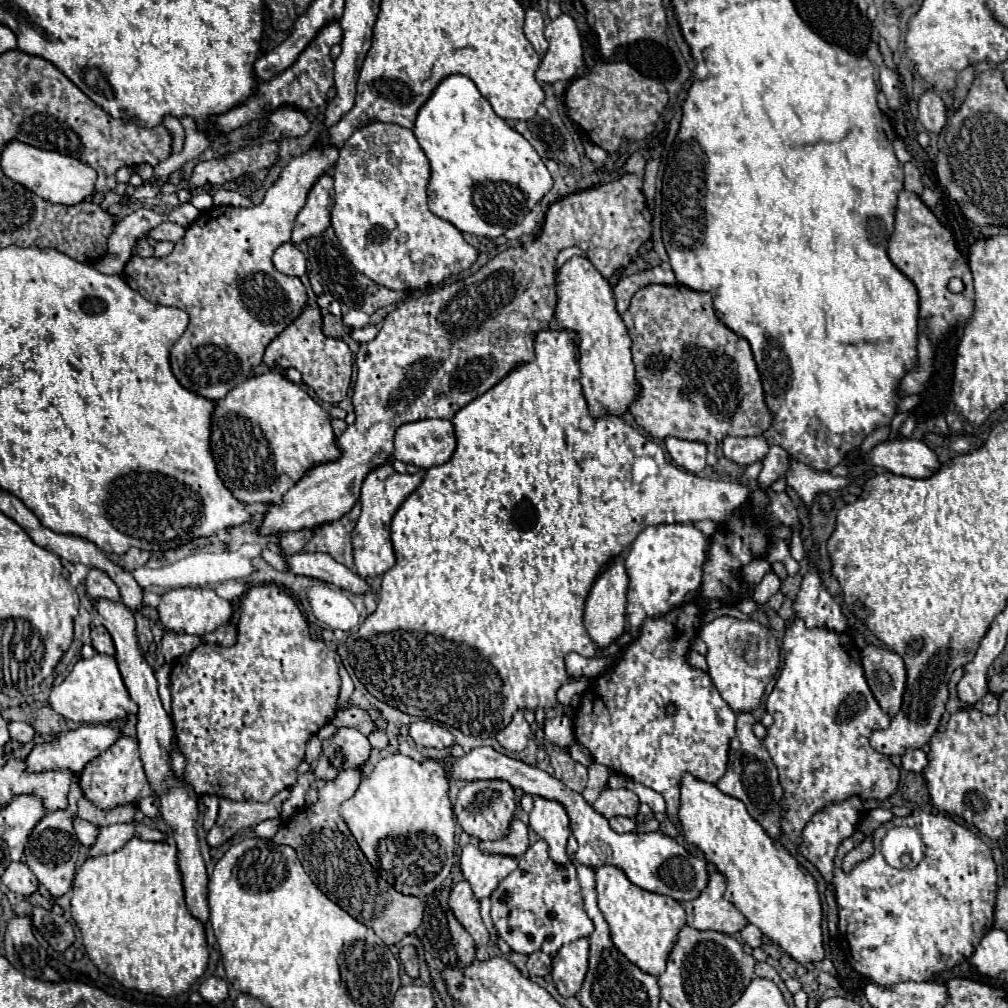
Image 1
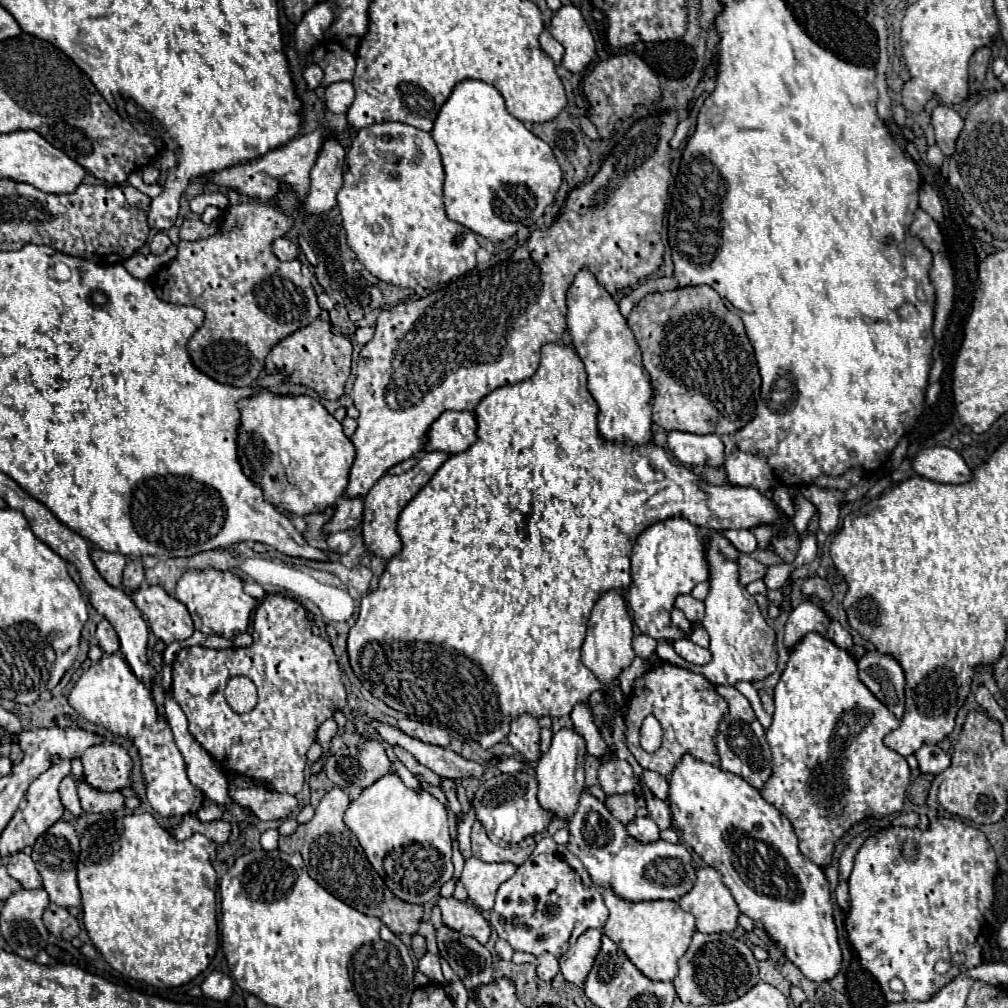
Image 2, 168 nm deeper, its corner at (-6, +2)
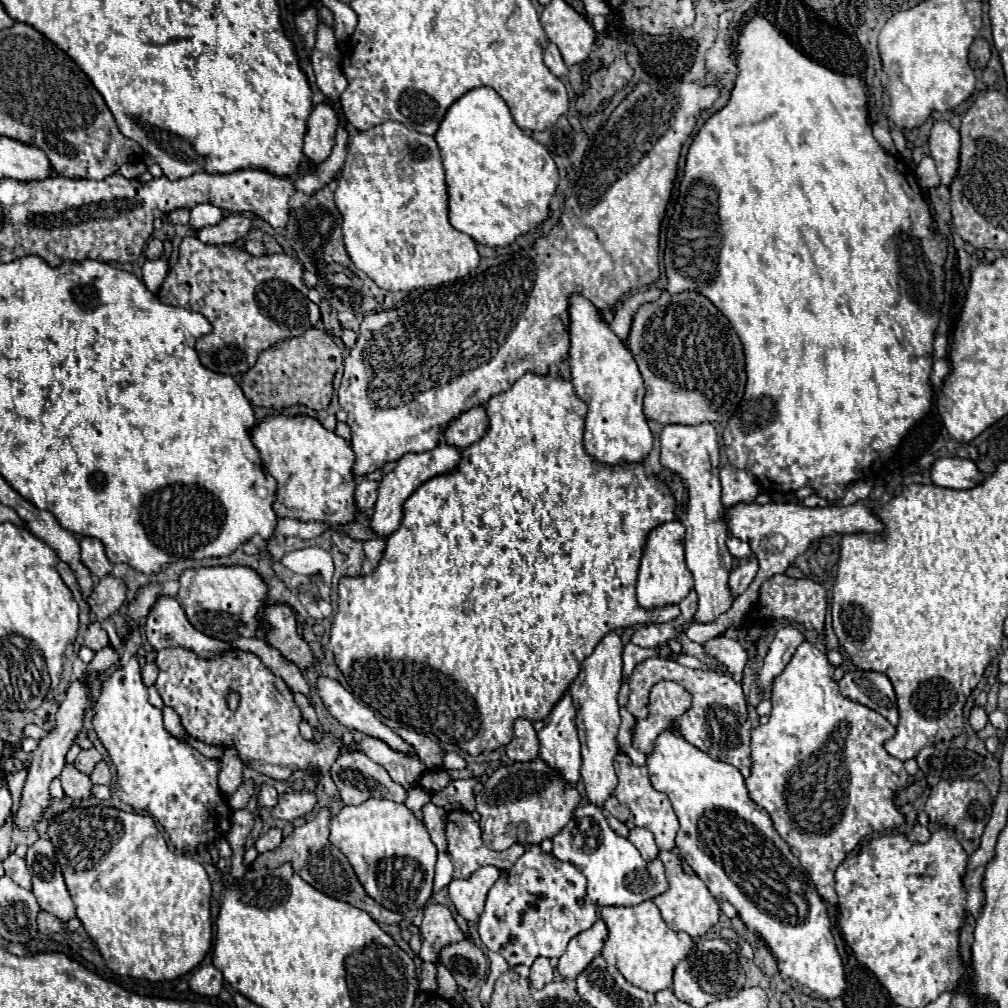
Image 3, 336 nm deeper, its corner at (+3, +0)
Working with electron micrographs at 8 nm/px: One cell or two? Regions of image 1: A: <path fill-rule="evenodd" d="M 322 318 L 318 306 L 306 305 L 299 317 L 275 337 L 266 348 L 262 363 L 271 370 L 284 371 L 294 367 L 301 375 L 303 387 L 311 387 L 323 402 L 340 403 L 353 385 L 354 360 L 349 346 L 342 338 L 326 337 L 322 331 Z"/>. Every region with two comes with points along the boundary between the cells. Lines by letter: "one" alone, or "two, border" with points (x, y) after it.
A: one

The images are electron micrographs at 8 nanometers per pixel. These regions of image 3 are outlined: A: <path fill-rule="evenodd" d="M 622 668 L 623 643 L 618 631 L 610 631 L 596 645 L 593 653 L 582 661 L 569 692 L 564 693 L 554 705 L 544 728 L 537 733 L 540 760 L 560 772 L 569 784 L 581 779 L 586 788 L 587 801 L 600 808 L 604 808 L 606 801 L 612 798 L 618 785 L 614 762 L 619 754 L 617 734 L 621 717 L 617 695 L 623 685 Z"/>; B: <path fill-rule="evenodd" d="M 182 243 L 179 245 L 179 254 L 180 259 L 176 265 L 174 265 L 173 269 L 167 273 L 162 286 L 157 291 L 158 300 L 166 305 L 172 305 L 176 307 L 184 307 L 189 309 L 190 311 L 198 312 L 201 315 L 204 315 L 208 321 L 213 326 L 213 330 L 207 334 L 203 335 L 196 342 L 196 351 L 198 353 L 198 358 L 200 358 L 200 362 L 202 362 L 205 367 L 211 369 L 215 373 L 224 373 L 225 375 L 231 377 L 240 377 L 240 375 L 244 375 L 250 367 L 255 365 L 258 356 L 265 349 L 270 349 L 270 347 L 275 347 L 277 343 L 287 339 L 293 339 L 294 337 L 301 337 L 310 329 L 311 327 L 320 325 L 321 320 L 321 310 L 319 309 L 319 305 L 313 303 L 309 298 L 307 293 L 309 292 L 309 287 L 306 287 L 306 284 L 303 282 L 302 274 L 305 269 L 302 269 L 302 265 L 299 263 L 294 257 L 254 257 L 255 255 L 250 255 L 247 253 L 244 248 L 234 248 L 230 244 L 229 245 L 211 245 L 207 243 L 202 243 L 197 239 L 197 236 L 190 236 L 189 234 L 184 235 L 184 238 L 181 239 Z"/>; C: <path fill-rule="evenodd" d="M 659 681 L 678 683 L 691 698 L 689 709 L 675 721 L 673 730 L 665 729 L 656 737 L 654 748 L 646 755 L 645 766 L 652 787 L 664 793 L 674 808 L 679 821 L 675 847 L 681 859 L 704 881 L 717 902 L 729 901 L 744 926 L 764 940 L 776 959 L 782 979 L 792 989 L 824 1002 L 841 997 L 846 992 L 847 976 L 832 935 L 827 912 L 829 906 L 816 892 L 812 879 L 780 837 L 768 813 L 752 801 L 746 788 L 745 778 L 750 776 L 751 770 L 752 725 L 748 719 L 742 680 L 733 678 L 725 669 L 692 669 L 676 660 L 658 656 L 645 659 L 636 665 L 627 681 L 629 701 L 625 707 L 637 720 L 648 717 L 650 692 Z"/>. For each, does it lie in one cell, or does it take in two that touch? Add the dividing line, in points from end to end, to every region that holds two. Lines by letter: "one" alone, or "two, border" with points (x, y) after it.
A: two, border (569, 691), (575, 708), (576, 732), (580, 743), (581, 778)
B: one
C: two, border (673, 730), (713, 758), (732, 764), (745, 777)

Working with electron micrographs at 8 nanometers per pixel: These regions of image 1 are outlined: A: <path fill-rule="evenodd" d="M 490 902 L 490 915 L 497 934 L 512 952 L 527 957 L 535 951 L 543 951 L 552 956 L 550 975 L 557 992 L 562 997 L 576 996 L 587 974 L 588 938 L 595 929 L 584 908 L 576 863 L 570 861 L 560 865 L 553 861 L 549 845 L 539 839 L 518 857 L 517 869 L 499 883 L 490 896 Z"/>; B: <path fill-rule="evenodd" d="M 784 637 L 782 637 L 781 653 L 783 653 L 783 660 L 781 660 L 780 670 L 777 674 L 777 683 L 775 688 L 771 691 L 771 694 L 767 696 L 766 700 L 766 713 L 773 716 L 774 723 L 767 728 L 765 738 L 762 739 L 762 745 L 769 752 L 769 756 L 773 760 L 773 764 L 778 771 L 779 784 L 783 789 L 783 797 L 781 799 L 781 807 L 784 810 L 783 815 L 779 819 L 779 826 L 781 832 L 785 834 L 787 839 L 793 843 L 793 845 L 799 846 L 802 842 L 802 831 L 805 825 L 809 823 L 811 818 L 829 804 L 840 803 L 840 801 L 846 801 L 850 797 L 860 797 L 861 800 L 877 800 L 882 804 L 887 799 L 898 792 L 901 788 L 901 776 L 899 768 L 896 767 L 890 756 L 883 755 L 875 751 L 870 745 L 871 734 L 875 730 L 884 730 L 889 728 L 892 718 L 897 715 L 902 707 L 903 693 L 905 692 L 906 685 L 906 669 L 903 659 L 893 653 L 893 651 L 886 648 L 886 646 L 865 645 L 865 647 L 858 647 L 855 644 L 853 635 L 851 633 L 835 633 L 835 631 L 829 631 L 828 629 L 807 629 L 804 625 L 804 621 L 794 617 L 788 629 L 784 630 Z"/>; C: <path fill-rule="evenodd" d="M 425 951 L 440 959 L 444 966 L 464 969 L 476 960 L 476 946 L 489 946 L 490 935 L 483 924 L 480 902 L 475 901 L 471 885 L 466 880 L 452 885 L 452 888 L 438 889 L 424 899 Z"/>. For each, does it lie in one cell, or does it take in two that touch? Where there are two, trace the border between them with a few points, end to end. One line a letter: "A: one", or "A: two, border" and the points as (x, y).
A: two, border (587, 938), (583, 936), (567, 942), (552, 956)
B: two, border (860, 648), (859, 664), (862, 667), (866, 684), (878, 705), (891, 718)
C: two, border (450, 888), (447, 898), (450, 911), (476, 945)

